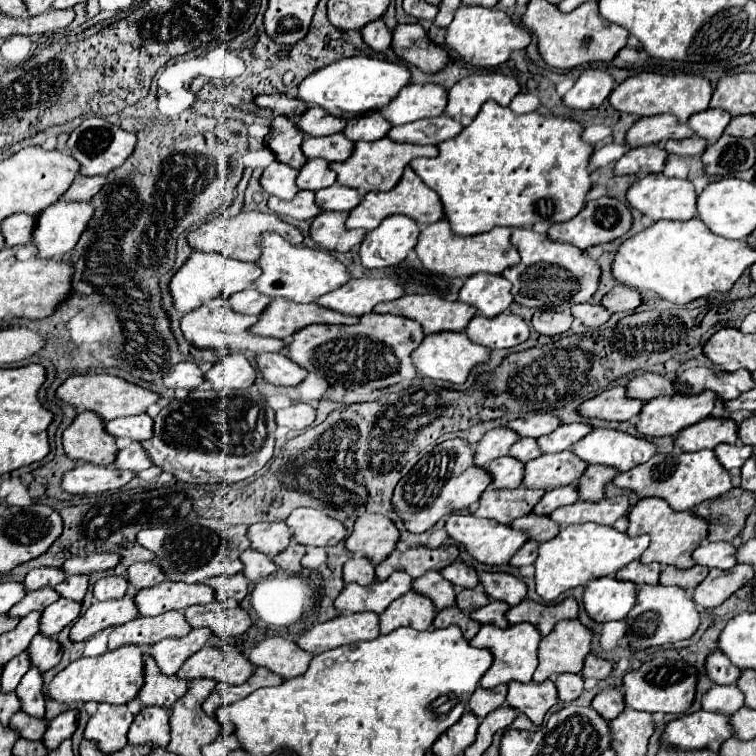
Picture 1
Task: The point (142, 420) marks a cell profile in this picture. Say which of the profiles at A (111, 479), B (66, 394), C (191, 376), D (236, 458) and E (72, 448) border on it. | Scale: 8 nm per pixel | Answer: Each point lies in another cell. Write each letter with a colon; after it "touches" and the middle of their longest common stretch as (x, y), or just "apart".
A: apart
B: touches (125, 416)
C: apart
D: touches (153, 432)
E: touches (109, 433)

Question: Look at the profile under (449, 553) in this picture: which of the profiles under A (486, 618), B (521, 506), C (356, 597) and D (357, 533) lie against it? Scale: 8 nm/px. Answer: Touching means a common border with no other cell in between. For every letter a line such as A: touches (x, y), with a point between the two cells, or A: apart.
A: apart
B: apart
C: touches (393, 572)
D: touches (385, 557)

